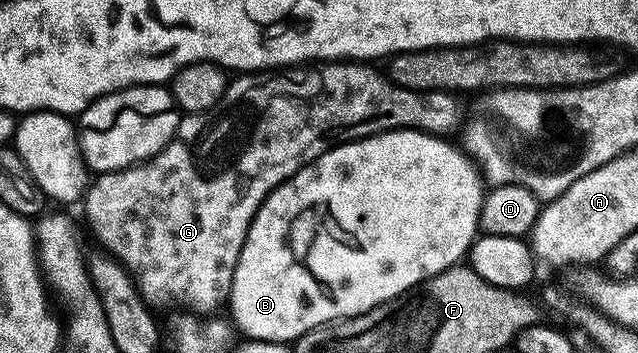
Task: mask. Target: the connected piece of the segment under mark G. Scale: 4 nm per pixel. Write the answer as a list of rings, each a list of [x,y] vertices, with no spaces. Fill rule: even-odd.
[[[317,63],[312,67],[289,67],[284,71],[262,71],[238,76],[237,81],[234,80],[225,88],[223,99],[219,99],[215,107],[211,107],[205,113],[190,113],[182,116],[173,140],[160,153],[150,157],[148,161],[141,162],[140,165],[131,165],[128,169],[94,176],[83,198],[85,213],[89,216],[89,225],[93,228],[94,235],[106,245],[102,246],[132,273],[133,280],[141,290],[141,296],[152,299],[152,297],[165,297],[168,293],[182,293],[189,301],[217,301],[220,297],[222,300],[233,282],[235,267],[239,263],[239,255],[247,239],[249,223],[267,199],[269,192],[278,189],[289,177],[295,176],[302,165],[310,165],[312,161],[319,159],[319,155],[326,153],[331,146],[341,145],[344,141],[357,141],[360,137],[370,137],[376,133],[386,133],[389,129],[417,129],[421,133],[453,135],[449,133],[455,132],[457,128],[458,132],[462,128],[466,117],[460,96],[444,91],[416,93],[394,85],[388,76],[381,74],[380,77],[373,68],[374,66],[369,63]],[[213,163],[215,163],[215,173],[219,173],[219,177],[211,181],[207,179],[199,181],[199,175],[209,173],[207,169],[211,169]]]

